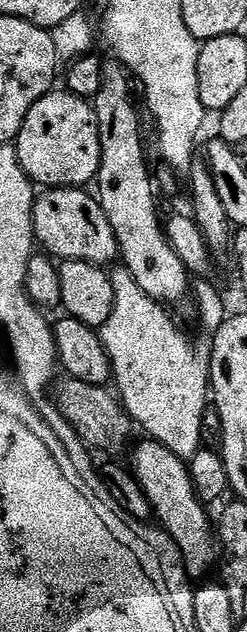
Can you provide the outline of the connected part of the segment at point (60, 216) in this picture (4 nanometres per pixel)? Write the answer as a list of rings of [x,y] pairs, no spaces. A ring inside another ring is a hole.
[[[53,187],[37,194],[32,211],[35,242],[40,247],[41,245],[44,246],[45,248],[41,248],[49,256],[55,257],[60,261],[73,259],[74,261],[86,261],[97,265],[115,264],[120,254],[120,245],[114,235],[114,229],[110,225],[110,221],[106,221],[106,213],[102,209],[99,198],[95,194],[87,195],[86,192],[87,190],[79,187]]]

